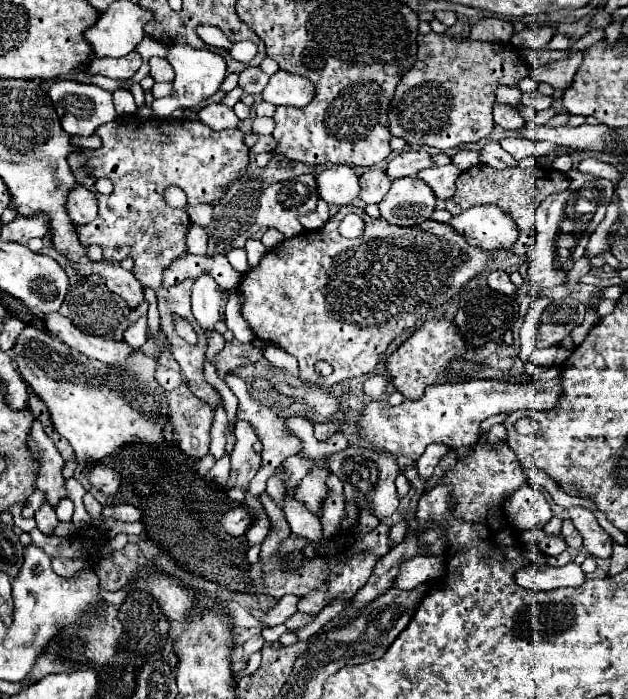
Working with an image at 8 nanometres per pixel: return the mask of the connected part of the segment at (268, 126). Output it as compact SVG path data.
M255 118L253 120L253 132L259 132L259 134L271 134L275 128L275 120L273 118Z

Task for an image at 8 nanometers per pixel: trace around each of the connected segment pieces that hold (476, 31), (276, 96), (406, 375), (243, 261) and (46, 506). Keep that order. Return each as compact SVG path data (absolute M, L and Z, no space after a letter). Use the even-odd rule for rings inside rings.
M481 18L471 28L471 36L485 42L509 42L509 22L499 18Z
M279 70L269 78L269 84L261 92L261 96L265 102L271 102L275 106L305 108L315 96L315 84L309 78L293 76L289 72Z
M433 318L427 320L419 330L415 330L415 334L405 340L399 350L395 350L389 358L387 358L387 368L389 368L389 376L391 382L395 384L395 388L405 396L405 398L419 398L425 390L425 386L429 384L441 384L447 382L443 378L443 370L445 366L455 360L459 354L465 352L463 346L463 338L459 338L457 328L447 322L445 318Z
M243 248L229 252L227 258L229 258L229 264L231 264L239 274L245 274L245 272L247 272L247 258L245 258L245 250L243 250Z
M45 500L41 504L41 508L35 512L35 520L37 520L37 528L43 532L43 534L53 534L53 528L57 526L57 514L55 514L55 508Z

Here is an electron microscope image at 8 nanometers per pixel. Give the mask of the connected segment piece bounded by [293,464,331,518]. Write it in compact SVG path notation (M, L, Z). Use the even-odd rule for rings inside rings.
M323 464L319 470L311 470L297 486L295 486L295 500L303 502L317 518L321 516L321 508L325 504L325 498L329 496L327 478L331 476L331 468Z

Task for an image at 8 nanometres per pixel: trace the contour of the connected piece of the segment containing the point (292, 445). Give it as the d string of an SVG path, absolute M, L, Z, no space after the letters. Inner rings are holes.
M227 376L225 382L227 382L227 386L235 392L235 396L239 398L237 418L239 418L239 420L247 420L247 422L251 422L251 426L255 428L257 438L263 442L263 452L261 452L261 458L263 458L263 460L261 460L261 468L259 468L257 476L251 480L249 490L247 490L247 494L261 494L261 492L265 490L265 482L275 474L275 470L279 468L279 464L281 464L285 458L289 458L289 456L293 456L293 454L299 452L299 438L295 438L293 434L287 434L281 416L277 416L271 408L263 406L261 402L257 402L257 400L253 400L253 398L249 396L249 392L247 392L247 384L245 384L239 376Z

